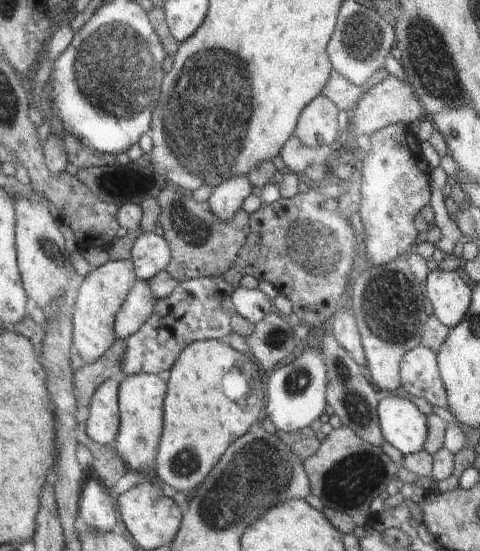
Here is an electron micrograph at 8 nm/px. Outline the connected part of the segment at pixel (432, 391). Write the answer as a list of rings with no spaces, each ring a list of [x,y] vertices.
[[[427,346],[411,348],[401,361],[402,387],[415,398],[425,398],[431,406],[446,408],[446,386],[438,368],[438,356]]]

